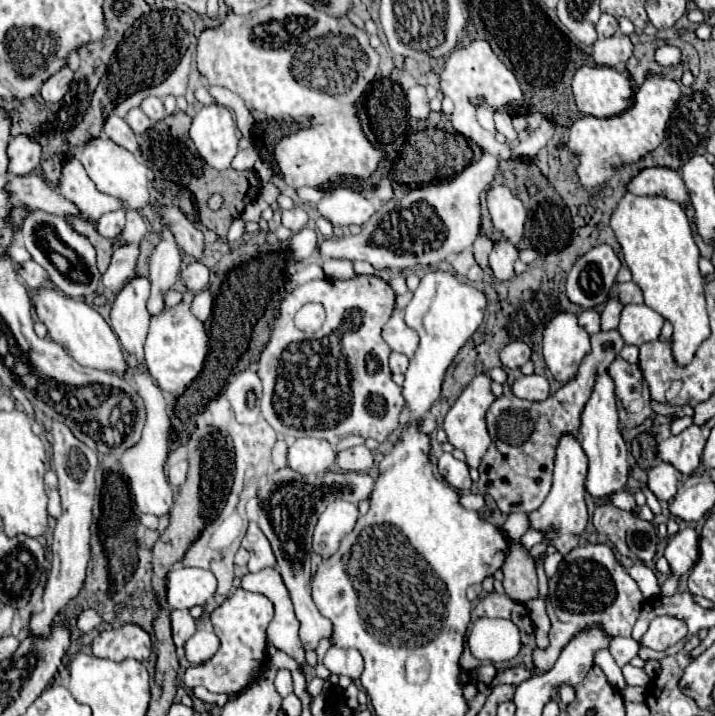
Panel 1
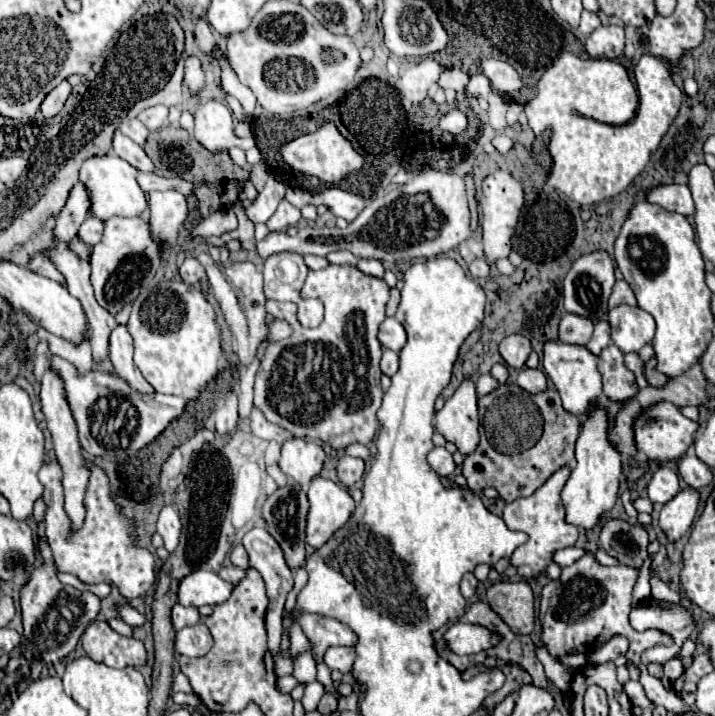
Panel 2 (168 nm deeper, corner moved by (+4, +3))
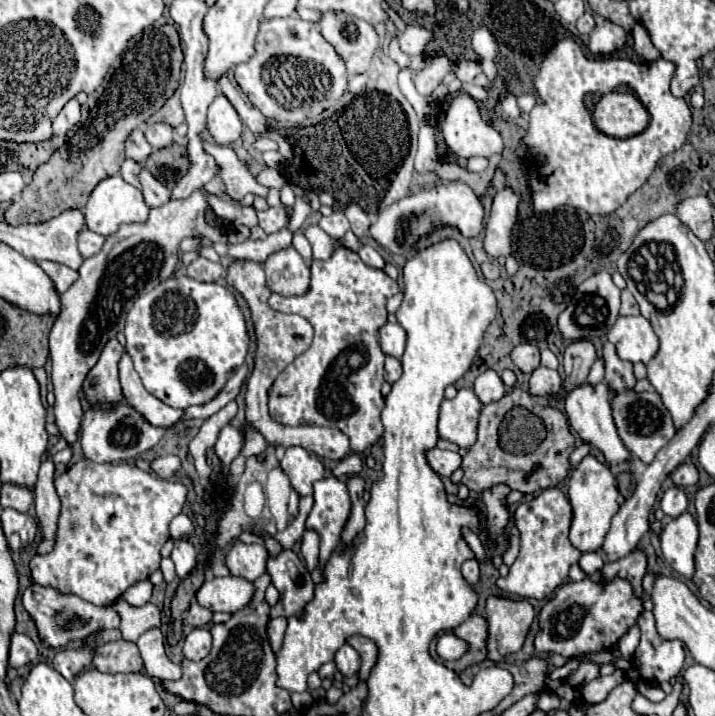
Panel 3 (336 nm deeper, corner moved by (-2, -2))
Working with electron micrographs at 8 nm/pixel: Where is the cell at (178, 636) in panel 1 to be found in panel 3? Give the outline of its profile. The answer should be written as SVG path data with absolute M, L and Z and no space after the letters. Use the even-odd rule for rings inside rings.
M196 601L190 603L190 609L186 611L186 623L192 627L204 627L212 619L212 611L206 607L200 607Z

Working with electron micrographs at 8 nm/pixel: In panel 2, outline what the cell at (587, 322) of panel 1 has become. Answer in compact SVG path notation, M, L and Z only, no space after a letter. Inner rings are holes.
M566 314L560 320L558 336L560 336L560 342L586 346L590 336L592 336L592 330L594 330L594 324L588 318L582 318L582 316L576 316L576 314Z

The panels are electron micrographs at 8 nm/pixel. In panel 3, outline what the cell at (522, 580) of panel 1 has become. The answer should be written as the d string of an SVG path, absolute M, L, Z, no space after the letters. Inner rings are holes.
M490 595L486 599L488 619L488 659L500 661L504 655L518 653L530 633L536 617L534 607L526 599L506 599Z

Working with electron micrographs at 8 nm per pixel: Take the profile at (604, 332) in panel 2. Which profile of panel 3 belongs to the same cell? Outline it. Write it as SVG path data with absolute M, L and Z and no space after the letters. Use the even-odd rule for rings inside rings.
M598 357L598 359L594 361L594 365L592 365L592 369L590 369L588 383L590 383L590 385L596 385L596 383L600 383L602 379L604 379L604 361L602 361L602 357Z

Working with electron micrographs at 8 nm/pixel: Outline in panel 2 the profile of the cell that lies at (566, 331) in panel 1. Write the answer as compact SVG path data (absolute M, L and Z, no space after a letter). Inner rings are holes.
M560 340L546 342L546 346L544 346L544 358L542 358L544 372L554 382L554 386L562 398L564 410L574 414L574 416L586 416L600 402L602 376L600 376L600 370L596 366L596 360L598 358L592 352L588 352L588 348L584 348L584 346L564 344Z

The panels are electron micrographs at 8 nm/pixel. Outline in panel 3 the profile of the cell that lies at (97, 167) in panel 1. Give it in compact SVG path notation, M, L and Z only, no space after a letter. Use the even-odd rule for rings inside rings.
M112 175L102 179L94 191L88 197L88 203L84 207L84 215L86 215L86 225L90 231L100 233L104 237L108 237L110 233L114 233L114 229L118 229L118 225L122 223L138 223L138 221L146 221L148 217L148 205L142 197L142 191L136 189L134 185L126 183L120 175Z

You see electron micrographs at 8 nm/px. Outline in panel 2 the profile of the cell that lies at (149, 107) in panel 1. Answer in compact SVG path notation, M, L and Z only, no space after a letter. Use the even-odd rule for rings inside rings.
M148 108L140 114L140 120L148 130L156 132L158 128L168 124L168 108Z

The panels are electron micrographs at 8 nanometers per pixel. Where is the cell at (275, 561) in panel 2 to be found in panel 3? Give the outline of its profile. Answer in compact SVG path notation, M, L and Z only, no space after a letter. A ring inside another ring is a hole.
M282 549L276 555L268 555L266 573L280 591L280 615L290 617L290 613L294 613L292 603L308 603L312 599L314 581L292 549Z

